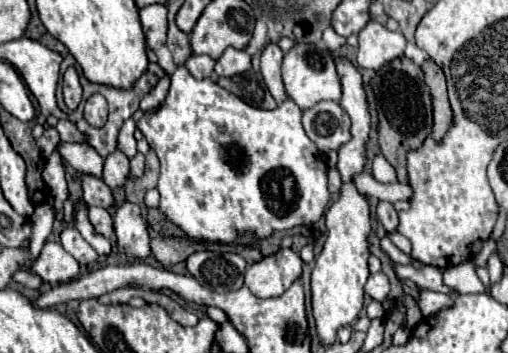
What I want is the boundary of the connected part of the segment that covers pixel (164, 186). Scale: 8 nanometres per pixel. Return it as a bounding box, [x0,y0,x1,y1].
[136,66,330,244]

